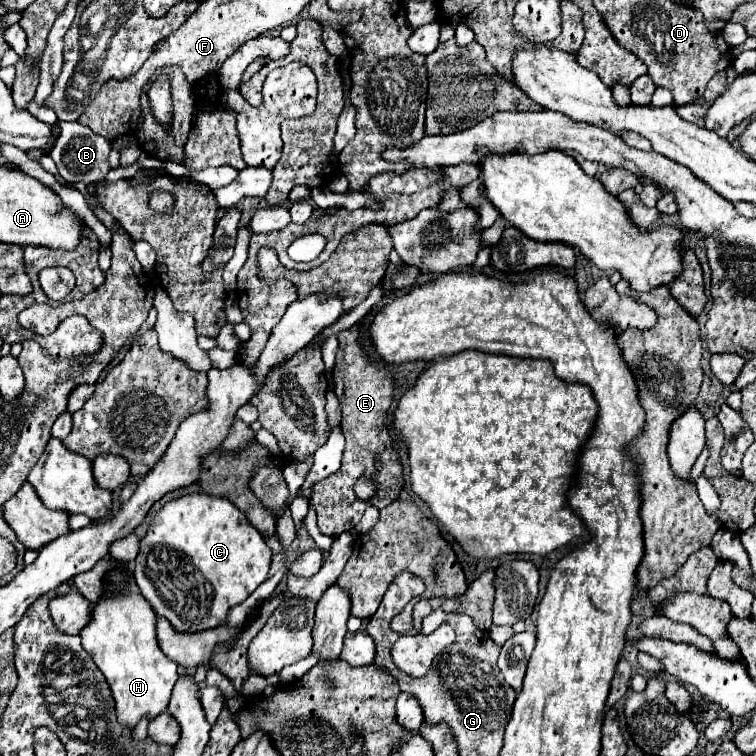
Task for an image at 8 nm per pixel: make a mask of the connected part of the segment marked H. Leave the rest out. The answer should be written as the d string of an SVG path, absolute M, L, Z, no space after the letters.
M120 570L108 574L108 590L98 602L98 606L92 608L92 622L80 632L80 638L84 650L92 656L94 664L106 676L106 682L112 690L112 698L116 702L116 716L122 726L134 728L144 716L148 720L154 720L168 708L172 688L178 680L178 666L160 652L156 640L156 614L150 604L140 596L138 586L132 578L126 578Z

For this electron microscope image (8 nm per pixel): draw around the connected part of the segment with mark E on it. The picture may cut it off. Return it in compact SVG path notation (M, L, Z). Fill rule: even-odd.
M358 326L340 332L338 342L340 348L336 354L336 366L332 376L334 376L334 394L342 410L340 430L346 438L346 448L340 470L324 480L318 480L312 486L310 496L310 508L314 508L316 512L318 530L330 538L354 530L366 506L378 504L378 508L384 508L392 504L402 490L402 466L398 454L392 448L392 438L386 430L386 412L392 404L392 374L386 372L384 368L378 368L376 360L366 350L362 350L358 342ZM360 478L378 484L376 494L368 500L360 500L354 494L354 486L358 484Z

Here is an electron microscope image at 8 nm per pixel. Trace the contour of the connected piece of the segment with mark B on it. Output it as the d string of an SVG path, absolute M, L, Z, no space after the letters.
M60 122L60 136L54 148L50 150L50 158L56 162L60 178L66 182L84 182L84 184L94 184L106 178L110 170L108 154L110 154L110 142L94 134L92 128L80 122Z

